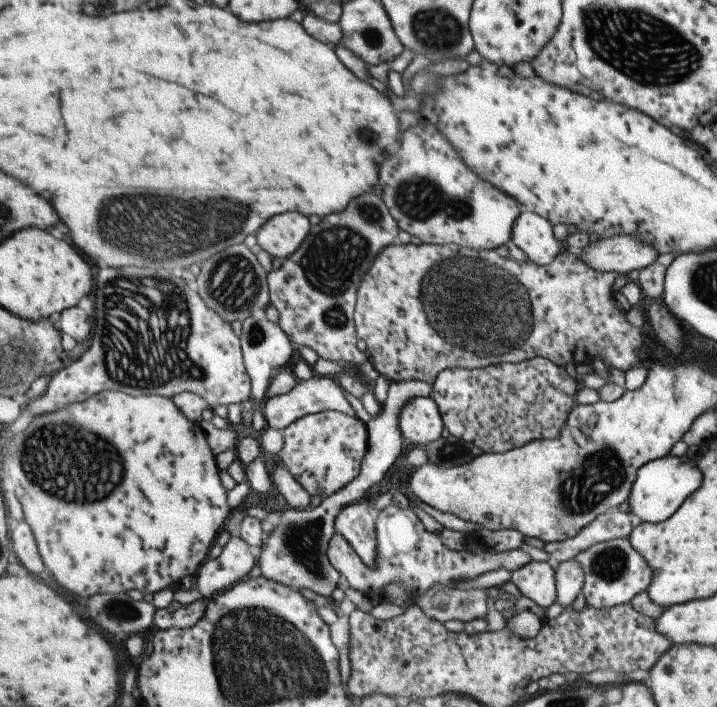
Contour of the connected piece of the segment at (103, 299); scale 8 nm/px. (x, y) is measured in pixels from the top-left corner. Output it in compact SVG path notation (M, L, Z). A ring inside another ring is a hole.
M133 266L103 268L95 296L97 320L91 348L75 362L75 366L71 363L49 380L44 394L31 402L33 414L65 408L71 402L87 400L103 390L121 390L133 396L161 394L167 398L173 398L179 392L195 392L203 396L213 409L219 404L239 404L241 409L251 408L253 400L250 401L250 397L254 397L252 380L247 372L241 337L235 334L229 322L225 322L203 302L203 298L195 292L195 286L183 280L183 274L167 274L167 270L159 270L159 266L155 266L155 270L139 270Z

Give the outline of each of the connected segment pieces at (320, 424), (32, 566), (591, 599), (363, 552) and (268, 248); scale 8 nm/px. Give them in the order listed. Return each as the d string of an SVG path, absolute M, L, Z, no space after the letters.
M323 411L304 416L283 430L285 448L281 451L281 464L287 467L295 480L311 494L326 498L343 490L361 472L370 445L370 430L359 418Z
M21 522L11 536L13 536L13 548L17 552L17 561L25 566L23 569L33 574L41 574L45 570L45 564L39 554L37 540L31 526L27 522Z
M613 538L594 544L589 550L577 554L575 560L585 570L586 580L582 594L587 604L595 609L609 609L615 605L629 604L638 593L646 590L653 576L642 555L625 538Z
M365 499L347 505L336 518L336 532L345 536L347 542L363 562L375 568L377 562L377 515Z
M291 212L271 218L256 235L260 248L269 255L288 259L310 236L311 229L308 216Z

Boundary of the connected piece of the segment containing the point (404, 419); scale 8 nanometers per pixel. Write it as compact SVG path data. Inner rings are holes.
M419 396L407 402L399 414L399 426L404 437L419 447L441 438L446 427L442 411L431 396Z

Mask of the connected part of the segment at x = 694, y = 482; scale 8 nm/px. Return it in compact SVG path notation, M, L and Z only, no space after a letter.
M668 454L647 462L635 473L631 494L626 500L629 513L635 514L640 522L659 523L669 518L683 504L683 500L699 488L699 484L701 484L701 472L696 462L689 460L687 456Z

